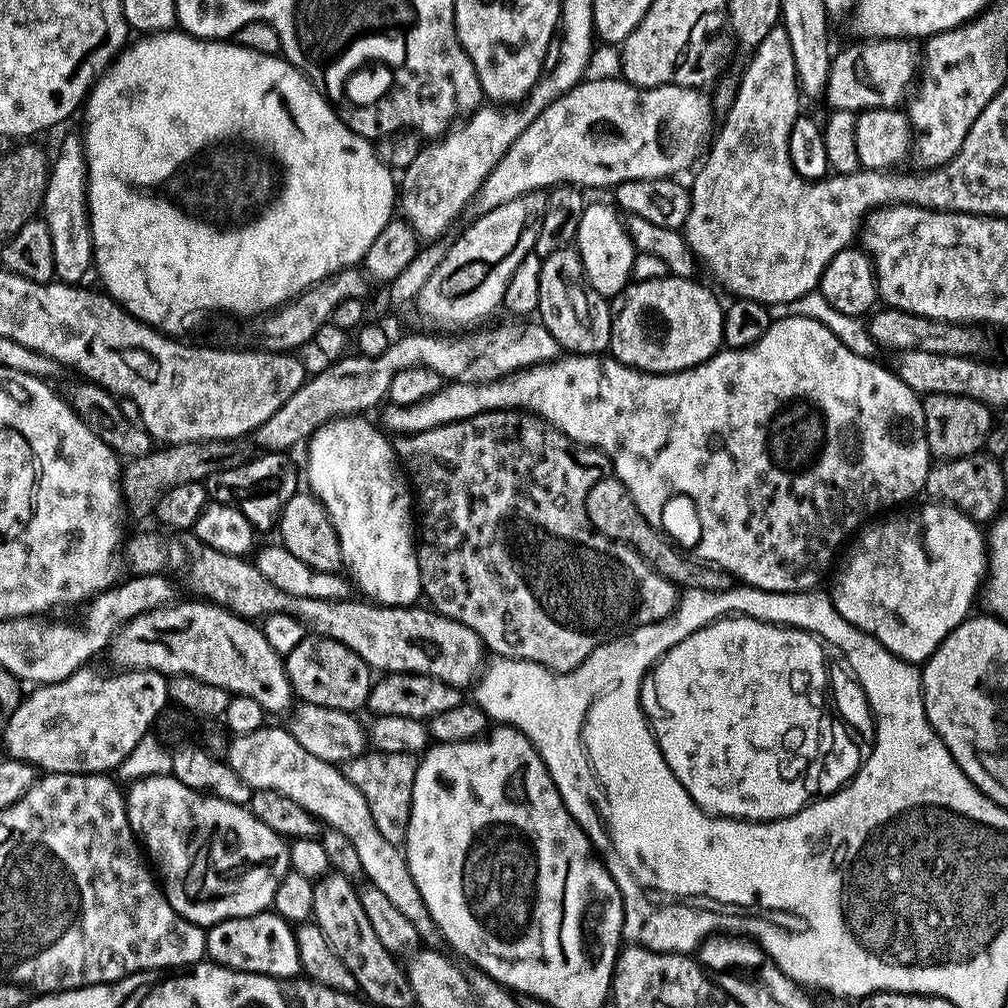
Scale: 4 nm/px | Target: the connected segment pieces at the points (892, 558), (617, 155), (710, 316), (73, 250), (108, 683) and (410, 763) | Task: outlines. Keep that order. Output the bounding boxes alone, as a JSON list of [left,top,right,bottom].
[[830,502,988,666],[468,78,714,217],[611,274,724,374],[42,135,94,285],[2,666,169,774],[342,750,417,845]]

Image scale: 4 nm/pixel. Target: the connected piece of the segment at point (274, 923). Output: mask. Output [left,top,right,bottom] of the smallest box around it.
[206,910,301,980]

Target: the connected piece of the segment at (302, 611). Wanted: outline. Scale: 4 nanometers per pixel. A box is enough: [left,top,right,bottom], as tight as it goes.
[188,538,486,690]

